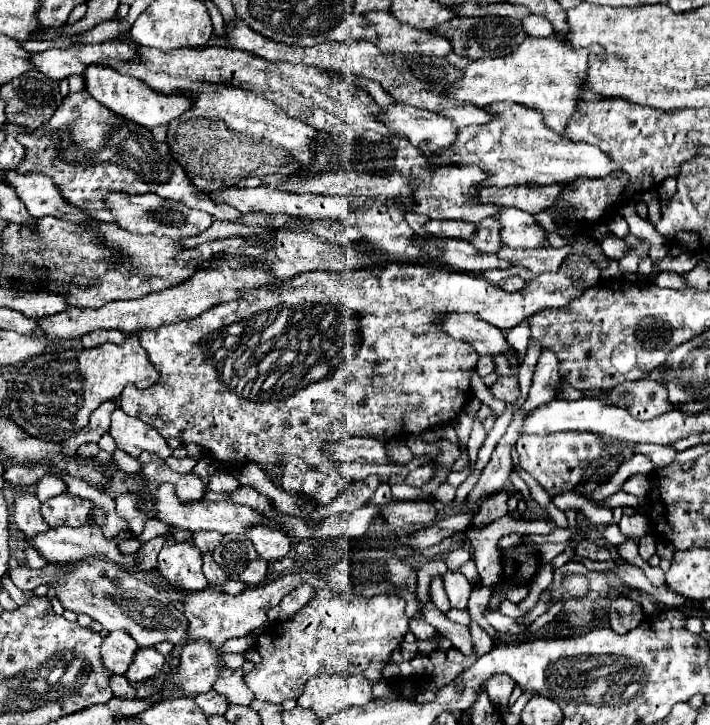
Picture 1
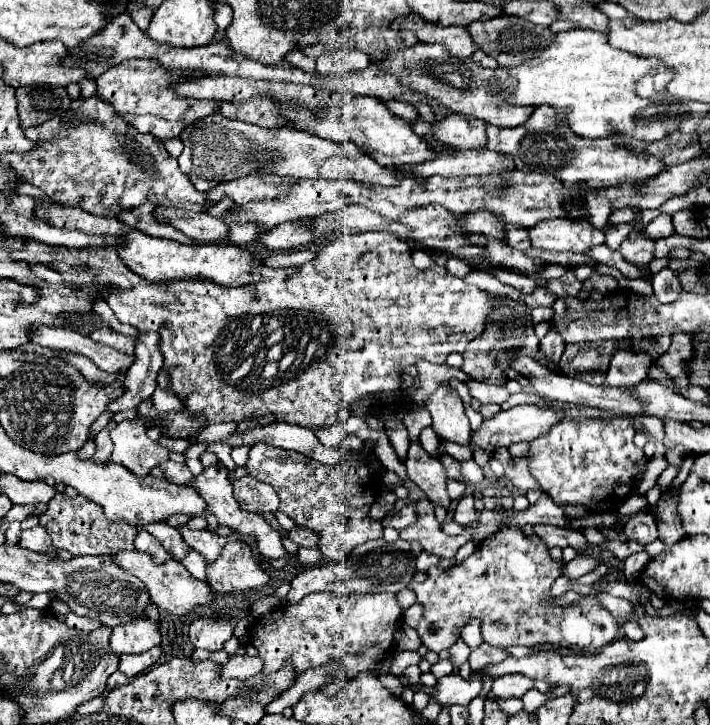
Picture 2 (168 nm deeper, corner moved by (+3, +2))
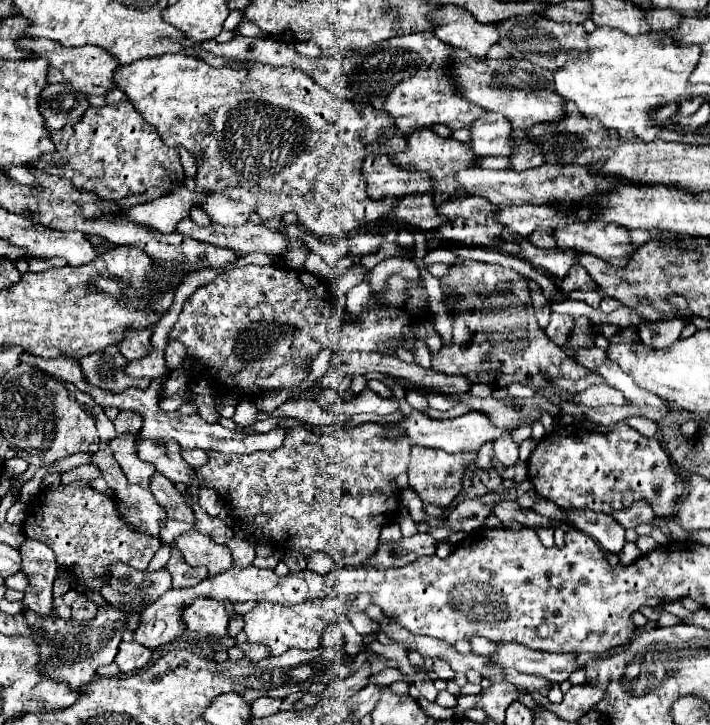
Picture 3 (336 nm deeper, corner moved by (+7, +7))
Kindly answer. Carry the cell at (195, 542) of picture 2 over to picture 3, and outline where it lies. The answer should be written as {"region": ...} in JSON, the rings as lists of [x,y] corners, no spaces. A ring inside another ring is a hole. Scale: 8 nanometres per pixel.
{"region":[[[154,473],[150,479],[152,479],[150,481],[150,491],[158,499],[158,503],[162,503],[168,517],[178,519],[178,521],[186,521],[186,523],[194,523],[192,507],[184,501],[182,493],[174,487],[174,483],[160,473]]]}

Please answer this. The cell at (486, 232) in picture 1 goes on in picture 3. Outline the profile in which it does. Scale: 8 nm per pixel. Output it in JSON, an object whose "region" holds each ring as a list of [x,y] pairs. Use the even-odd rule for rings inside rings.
{"region":[[[536,231],[534,235],[530,235],[528,239],[530,239],[530,243],[536,245],[536,247],[546,247],[546,249],[554,249],[554,247],[556,247],[554,239],[550,239],[546,233],[540,233],[540,231]]]}

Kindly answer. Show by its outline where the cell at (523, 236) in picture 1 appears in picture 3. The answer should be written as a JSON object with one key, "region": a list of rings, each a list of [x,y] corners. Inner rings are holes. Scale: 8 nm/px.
{"region":[[[572,223],[566,229],[554,233],[558,247],[580,249],[584,253],[596,255],[604,261],[610,259],[632,259],[636,247],[628,235],[628,229],[616,223]]]}

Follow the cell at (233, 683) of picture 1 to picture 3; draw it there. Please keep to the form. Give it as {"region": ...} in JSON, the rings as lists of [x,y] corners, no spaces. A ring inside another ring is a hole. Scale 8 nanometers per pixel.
{"region":[[[246,641],[246,643],[238,643],[238,647],[240,647],[240,649],[244,649],[246,659],[250,659],[250,661],[254,661],[254,663],[270,655],[268,647],[266,647],[266,645],[262,645],[262,643],[250,643],[250,641]]]}

